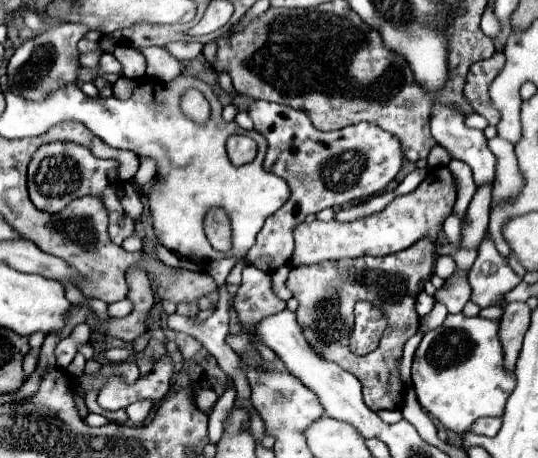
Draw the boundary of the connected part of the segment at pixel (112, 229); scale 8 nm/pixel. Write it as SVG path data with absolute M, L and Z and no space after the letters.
M75 142L43 144L29 162L27 188L29 188L31 202L39 210L55 214L55 212L61 212L75 198L81 198L81 196L87 196L87 194L101 196L105 200L107 210L109 210L109 236L111 236L111 242L121 246L121 242L133 234L133 220L125 218L123 228L117 226L117 216L123 214L123 206L121 206L119 196L117 196L119 186L115 184L115 168L119 168L119 162L95 158L91 154L91 150L87 150L81 144L75 144Z

